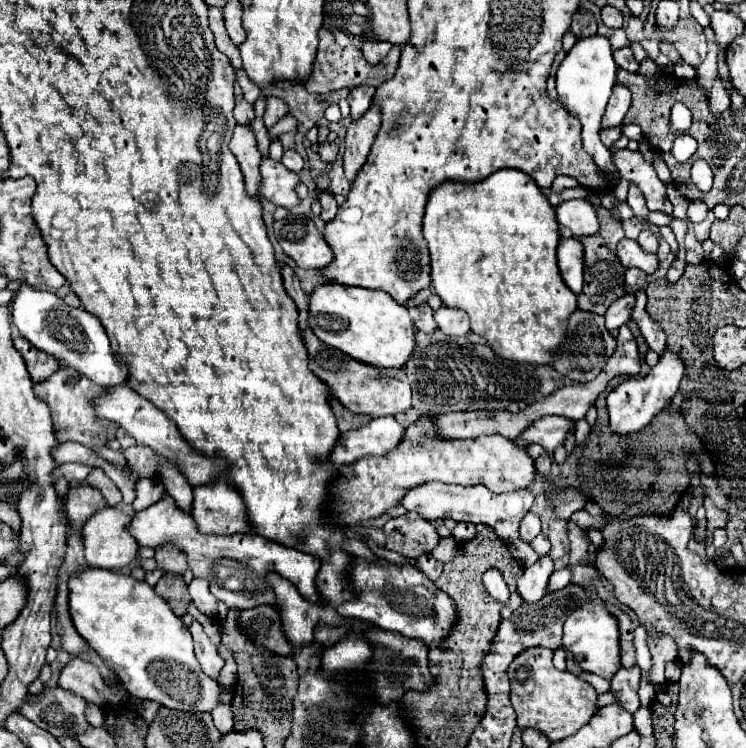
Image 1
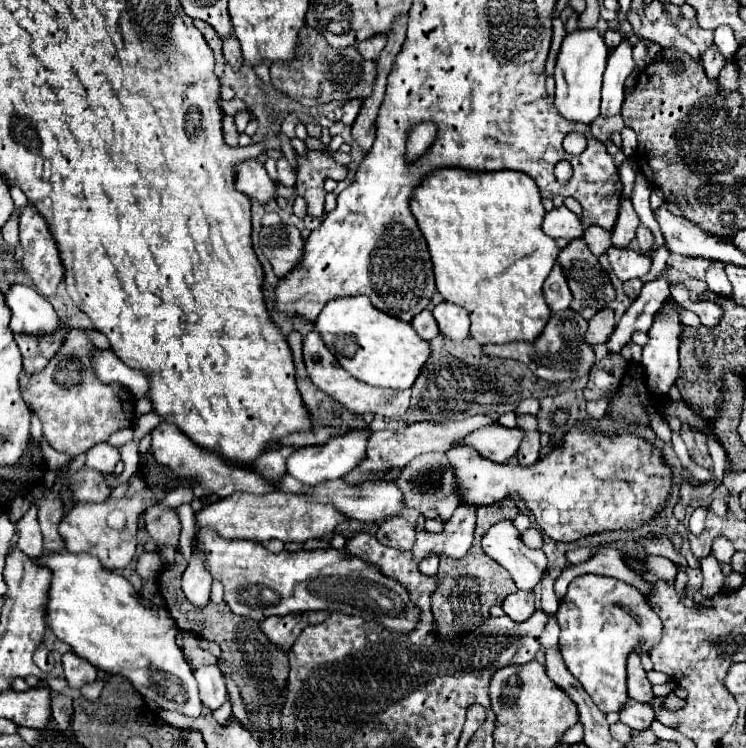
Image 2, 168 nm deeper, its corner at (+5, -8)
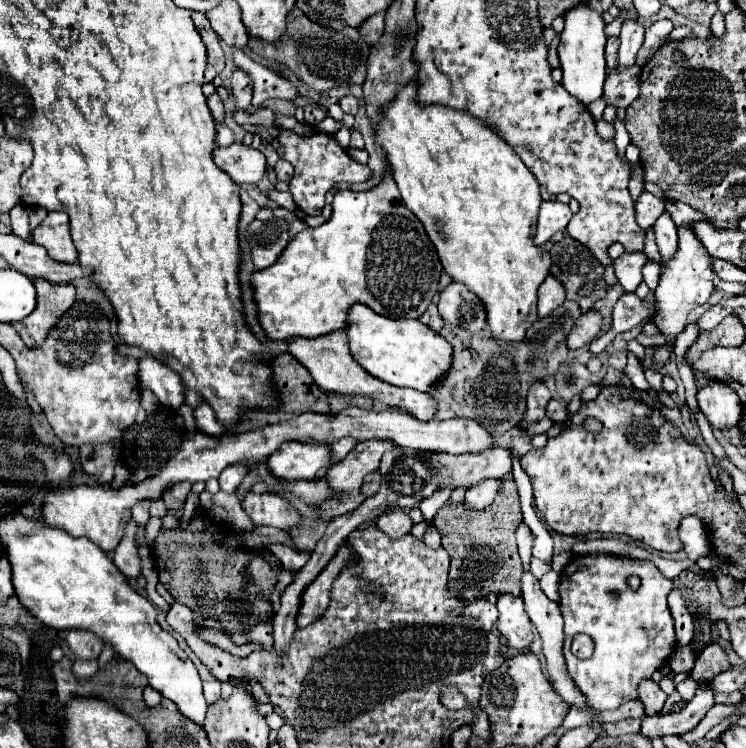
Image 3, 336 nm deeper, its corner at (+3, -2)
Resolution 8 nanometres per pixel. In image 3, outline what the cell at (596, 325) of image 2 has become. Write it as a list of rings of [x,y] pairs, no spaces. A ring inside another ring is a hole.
[[[585,312],[577,318],[577,324],[573,326],[573,332],[569,332],[565,344],[569,350],[577,350],[587,346],[601,330],[603,318],[597,312]]]

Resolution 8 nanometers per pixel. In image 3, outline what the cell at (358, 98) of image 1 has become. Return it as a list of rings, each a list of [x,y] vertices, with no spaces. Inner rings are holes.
[[[351,94],[343,96],[339,104],[341,104],[341,108],[343,108],[343,112],[345,112],[345,114],[353,114],[353,116],[355,116],[355,114],[357,114],[357,110],[359,110],[359,100],[357,100],[355,96],[351,96]]]

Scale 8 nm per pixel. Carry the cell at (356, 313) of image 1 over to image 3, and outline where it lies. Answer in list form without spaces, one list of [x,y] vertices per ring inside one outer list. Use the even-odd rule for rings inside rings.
[[[355,304],[349,312],[351,326],[345,330],[353,358],[375,378],[419,392],[431,392],[445,378],[453,362],[453,346],[421,320],[389,320],[375,314],[363,304]]]

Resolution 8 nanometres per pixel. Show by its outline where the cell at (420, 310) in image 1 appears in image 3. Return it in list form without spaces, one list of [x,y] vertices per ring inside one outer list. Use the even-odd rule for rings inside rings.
[[[431,304],[419,320],[421,320],[423,324],[427,324],[429,328],[437,330],[437,332],[443,328],[443,318],[441,318],[441,314],[439,314],[439,310],[437,310],[437,306],[435,306],[435,304]]]

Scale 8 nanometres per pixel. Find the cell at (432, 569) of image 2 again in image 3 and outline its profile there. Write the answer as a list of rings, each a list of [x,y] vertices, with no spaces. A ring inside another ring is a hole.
[[[427,522],[427,530],[425,530],[425,534],[423,534],[423,542],[425,542],[429,548],[439,548],[439,546],[441,546],[441,534],[437,532],[437,528],[435,528],[431,522]]]

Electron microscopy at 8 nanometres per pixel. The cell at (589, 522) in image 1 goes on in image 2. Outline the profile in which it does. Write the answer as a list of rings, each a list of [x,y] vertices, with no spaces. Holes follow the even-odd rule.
[[[660,535],[648,539],[641,538],[638,543],[640,543],[646,552],[651,555],[664,556],[677,565],[682,567],[688,566],[685,558],[675,551],[673,544],[666,536]]]

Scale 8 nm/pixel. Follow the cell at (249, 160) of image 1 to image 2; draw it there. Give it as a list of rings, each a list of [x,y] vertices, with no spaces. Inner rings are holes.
[[[225,116],[223,118],[223,136],[225,136],[225,142],[229,146],[239,146],[239,132],[235,128],[233,116]]]

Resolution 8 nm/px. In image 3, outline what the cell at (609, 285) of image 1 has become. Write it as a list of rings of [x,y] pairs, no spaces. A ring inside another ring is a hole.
[[[565,234],[563,240],[559,240],[551,246],[549,254],[551,254],[551,276],[555,276],[565,286],[567,300],[577,302],[583,312],[587,312],[597,300],[601,300],[605,296],[605,292],[607,292],[607,286],[603,280],[605,268],[583,244],[579,244],[577,240],[573,240],[571,236]]]

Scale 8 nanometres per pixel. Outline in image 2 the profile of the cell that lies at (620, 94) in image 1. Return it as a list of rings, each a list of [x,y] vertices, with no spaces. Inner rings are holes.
[[[623,40],[607,58],[607,70],[603,74],[603,100],[601,100],[601,116],[611,118],[621,112],[623,94],[625,94],[625,78],[637,66],[631,58],[631,44]]]

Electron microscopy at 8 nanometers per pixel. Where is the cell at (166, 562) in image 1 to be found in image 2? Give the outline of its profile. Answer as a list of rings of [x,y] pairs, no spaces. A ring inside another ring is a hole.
[[[151,506],[143,514],[145,518],[145,528],[151,534],[151,538],[157,542],[159,550],[165,546],[179,546],[179,518],[173,508],[163,508],[163,506]]]

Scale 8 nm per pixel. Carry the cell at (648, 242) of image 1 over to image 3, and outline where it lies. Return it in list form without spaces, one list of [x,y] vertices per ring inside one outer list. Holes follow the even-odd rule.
[[[643,190],[635,202],[635,208],[637,208],[637,224],[643,230],[649,230],[653,222],[665,212],[665,198],[659,198]]]

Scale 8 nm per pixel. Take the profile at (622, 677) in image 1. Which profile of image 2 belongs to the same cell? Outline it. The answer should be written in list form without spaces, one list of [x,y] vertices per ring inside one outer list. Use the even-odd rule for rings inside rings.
[[[627,698],[627,702],[623,704],[623,710],[619,710],[621,722],[627,724],[629,728],[637,728],[637,730],[645,730],[649,728],[649,724],[655,720],[653,710],[649,704],[639,704],[633,702],[633,698]]]

